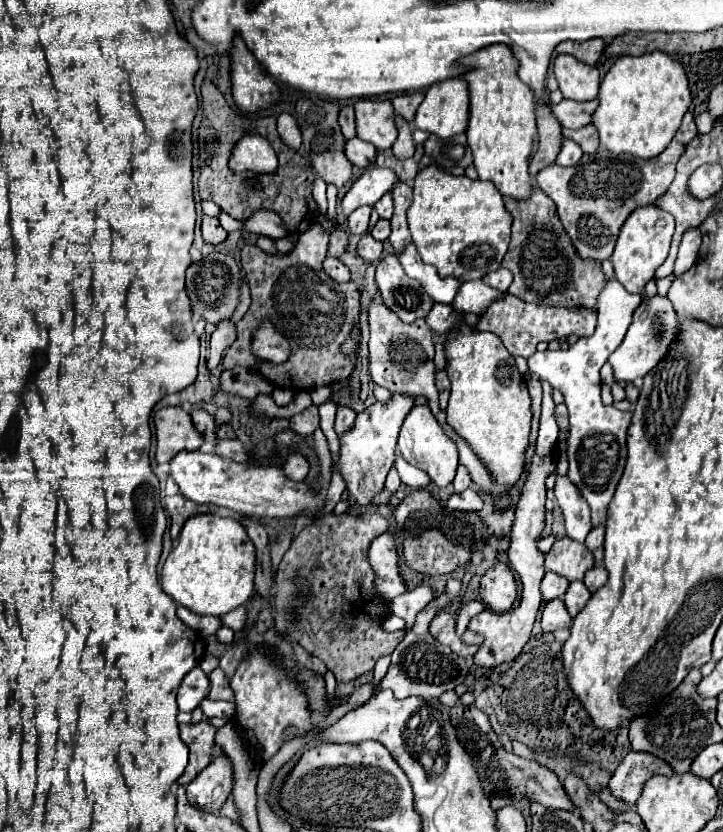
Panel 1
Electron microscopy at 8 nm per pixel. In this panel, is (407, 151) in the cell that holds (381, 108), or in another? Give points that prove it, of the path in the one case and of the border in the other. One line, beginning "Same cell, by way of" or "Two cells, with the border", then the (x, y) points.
Two cells, with the border (390, 152), (392, 145), (396, 142), (398, 136), (398, 130), (395, 122), (395, 118), (397, 116)

